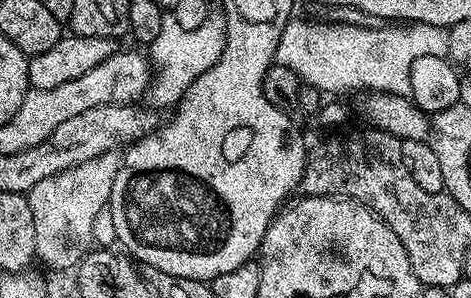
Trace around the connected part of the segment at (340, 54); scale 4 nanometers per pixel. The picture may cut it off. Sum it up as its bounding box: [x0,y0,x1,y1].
[275,21,448,97]

